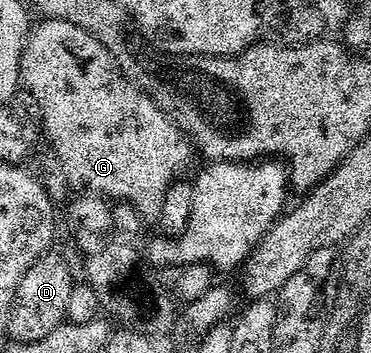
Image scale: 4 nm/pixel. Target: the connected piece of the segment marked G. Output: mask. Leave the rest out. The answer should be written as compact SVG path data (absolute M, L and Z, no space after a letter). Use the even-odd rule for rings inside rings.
M43 18L31 29L31 36L28 38L27 45L25 46L25 54L21 58L21 74L23 75L22 87L25 89L25 92L28 92L35 99L35 104L39 107L40 114L43 115L43 128L47 131L48 142L51 143L50 151L61 162L68 181L74 187L76 184L77 187L84 188L82 190L84 193L94 194L96 197L106 198L111 202L131 204L140 212L144 221L158 221L161 214L161 206L165 202L165 194L172 183L182 177L179 175L190 166L193 148L187 137L179 131L175 123L159 109L157 102L153 102L153 98L146 96L135 85L129 83L124 78L123 71L115 65L115 59L111 57L109 50L105 50L105 46L101 46L101 42L97 42L97 38L93 38L85 30L73 26L67 20Z

